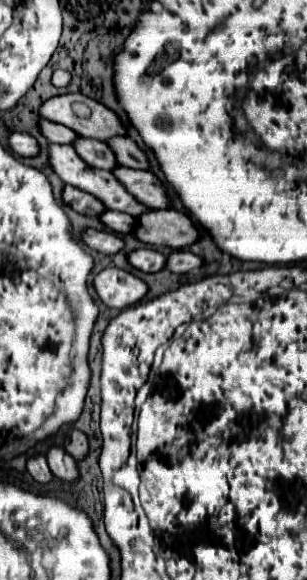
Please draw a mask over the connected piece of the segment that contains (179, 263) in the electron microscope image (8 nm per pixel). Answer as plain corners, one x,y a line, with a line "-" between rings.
173,251
173,253
167,257
165,269
169,269
171,273
179,273
179,275
181,275
181,273
187,273
187,271
199,267
201,263
203,263
201,257
189,253
189,251

